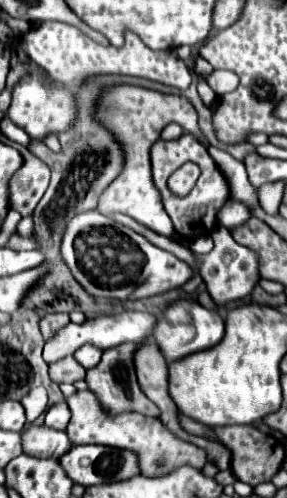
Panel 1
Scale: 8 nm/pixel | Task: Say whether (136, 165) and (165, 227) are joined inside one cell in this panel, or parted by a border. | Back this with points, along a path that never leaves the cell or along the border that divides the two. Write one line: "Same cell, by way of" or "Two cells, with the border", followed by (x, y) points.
Same cell, by way of (137, 197)

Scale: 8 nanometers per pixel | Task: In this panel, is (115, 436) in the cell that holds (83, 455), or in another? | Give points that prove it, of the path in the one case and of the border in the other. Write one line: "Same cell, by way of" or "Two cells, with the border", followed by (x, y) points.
Two cells, with the border (75, 445), (95, 444), (111, 446), (121, 449), (135, 450), (139, 456), (141, 473)

